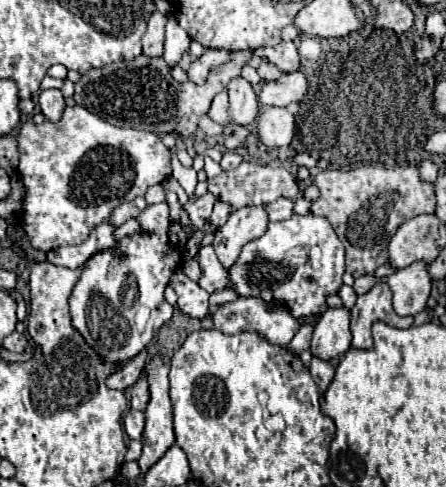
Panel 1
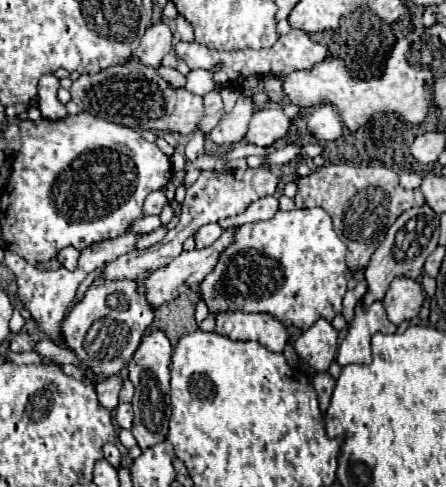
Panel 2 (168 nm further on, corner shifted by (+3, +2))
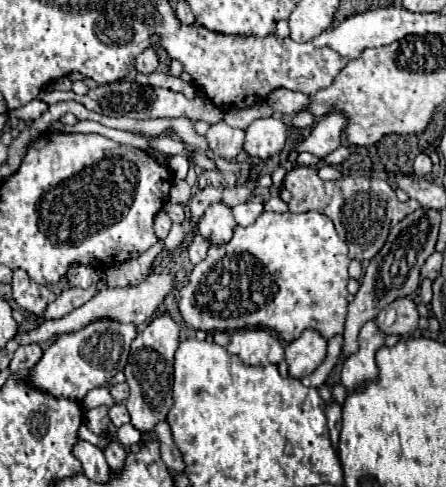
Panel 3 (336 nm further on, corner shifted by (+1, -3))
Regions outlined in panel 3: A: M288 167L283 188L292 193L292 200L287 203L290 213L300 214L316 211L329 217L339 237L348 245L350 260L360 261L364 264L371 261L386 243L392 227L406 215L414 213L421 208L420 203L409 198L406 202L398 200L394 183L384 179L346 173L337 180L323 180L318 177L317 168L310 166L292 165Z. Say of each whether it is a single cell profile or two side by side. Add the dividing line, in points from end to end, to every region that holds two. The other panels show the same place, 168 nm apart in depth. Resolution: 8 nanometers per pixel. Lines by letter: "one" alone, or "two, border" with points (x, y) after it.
A: one

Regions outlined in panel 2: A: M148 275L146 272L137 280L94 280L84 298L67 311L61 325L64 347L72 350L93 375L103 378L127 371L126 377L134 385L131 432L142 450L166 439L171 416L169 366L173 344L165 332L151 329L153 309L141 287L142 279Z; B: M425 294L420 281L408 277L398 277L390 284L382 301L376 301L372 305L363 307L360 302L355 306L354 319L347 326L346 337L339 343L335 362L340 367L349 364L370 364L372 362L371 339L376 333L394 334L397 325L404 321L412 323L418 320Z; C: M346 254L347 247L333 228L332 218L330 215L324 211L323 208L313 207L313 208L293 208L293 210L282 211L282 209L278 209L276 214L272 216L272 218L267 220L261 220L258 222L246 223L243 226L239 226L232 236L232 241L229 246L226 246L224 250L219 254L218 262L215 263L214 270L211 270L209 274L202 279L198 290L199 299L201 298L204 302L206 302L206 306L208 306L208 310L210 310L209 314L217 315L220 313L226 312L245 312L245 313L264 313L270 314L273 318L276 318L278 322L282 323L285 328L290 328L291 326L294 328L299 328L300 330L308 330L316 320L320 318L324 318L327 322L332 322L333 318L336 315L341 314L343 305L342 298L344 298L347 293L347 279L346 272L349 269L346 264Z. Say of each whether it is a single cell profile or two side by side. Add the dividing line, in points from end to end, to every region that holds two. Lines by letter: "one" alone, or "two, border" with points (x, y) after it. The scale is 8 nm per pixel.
A: two, border (150, 329), (140, 338), (137, 347), (124, 367), (125, 369)
B: two, border (382, 301), (386, 318), (396, 325)
C: one

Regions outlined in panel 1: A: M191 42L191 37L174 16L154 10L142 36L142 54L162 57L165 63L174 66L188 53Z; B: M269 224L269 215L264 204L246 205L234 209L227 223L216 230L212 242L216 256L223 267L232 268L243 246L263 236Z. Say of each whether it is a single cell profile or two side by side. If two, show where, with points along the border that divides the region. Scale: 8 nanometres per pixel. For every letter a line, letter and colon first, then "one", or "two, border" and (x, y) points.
A: two, border (168, 16), (165, 22), (162, 56)
B: one

